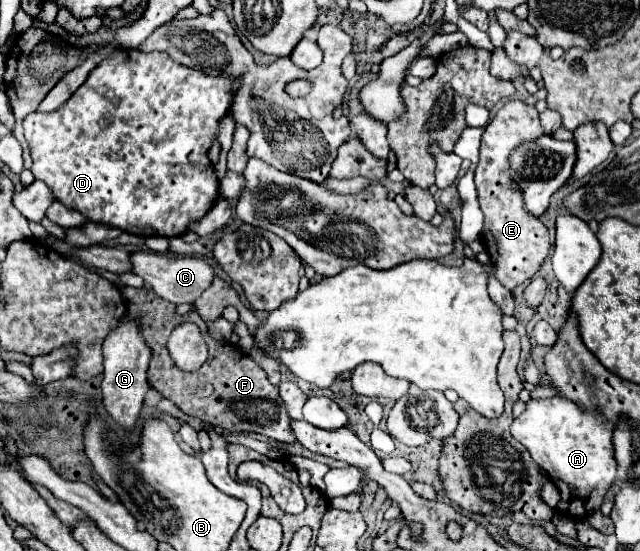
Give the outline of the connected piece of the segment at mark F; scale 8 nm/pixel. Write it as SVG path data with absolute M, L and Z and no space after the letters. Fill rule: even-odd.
M124 287L122 289L122 299L128 301L128 313L142 317L142 333L146 343L152 347L154 355L150 361L150 369L148 369L148 383L166 399L170 399L176 407L180 407L186 415L198 417L204 423L210 423L212 427L226 431L226 433L260 433L266 435L274 441L280 443L294 443L296 437L290 431L290 417L286 413L286 407L282 405L282 399L278 395L278 387L274 387L268 377L266 371L262 367L258 367L246 353L240 351L240 347L232 345L230 341L218 341L214 337L210 337L210 331L206 327L206 323L202 321L202 317L198 313L186 313L186 315L178 315L176 307L170 307L170 313L164 321L156 321L156 301L160 301L160 297L150 291L150 289L134 289L134 287ZM184 321L192 321L200 327L208 349L210 349L210 357L208 361L194 373L184 373L180 371L166 349L166 339L172 333L172 329Z

